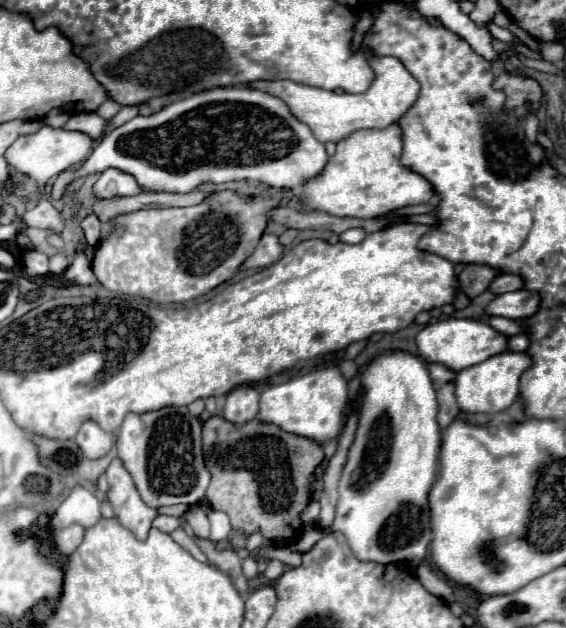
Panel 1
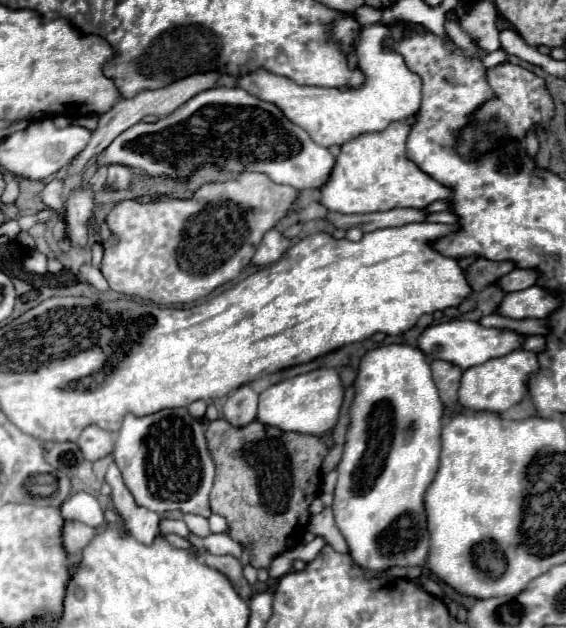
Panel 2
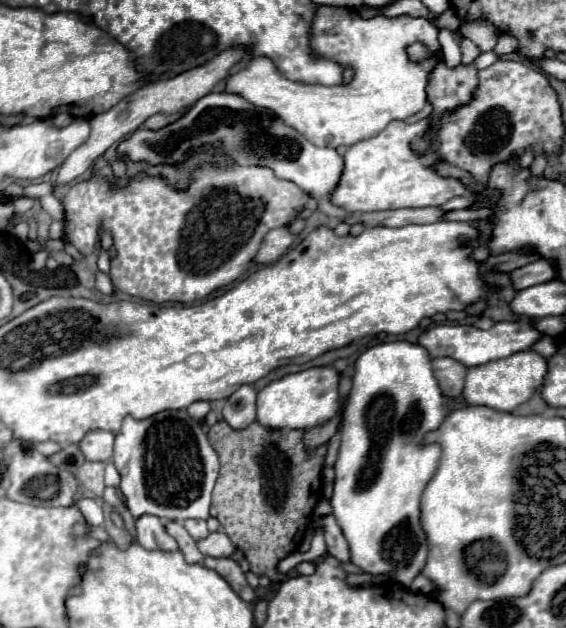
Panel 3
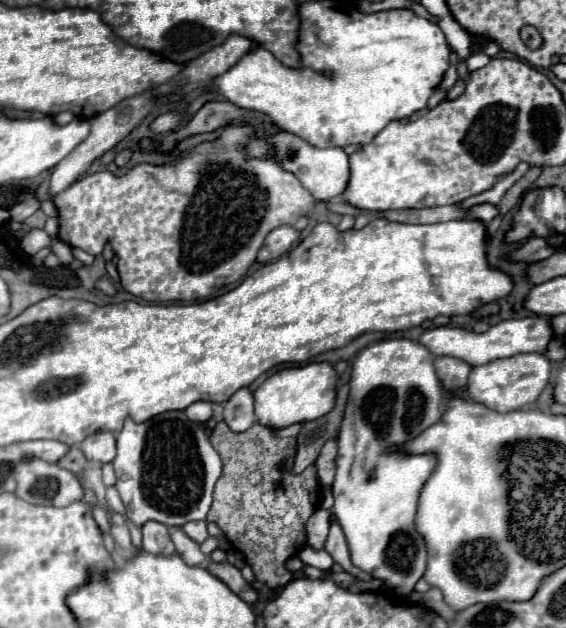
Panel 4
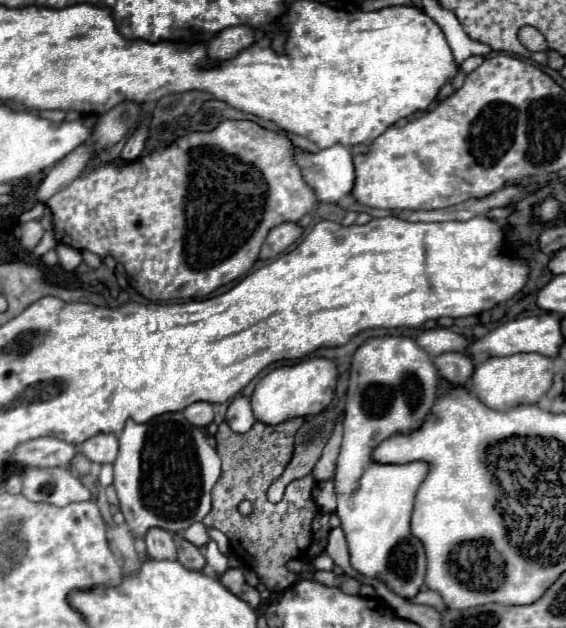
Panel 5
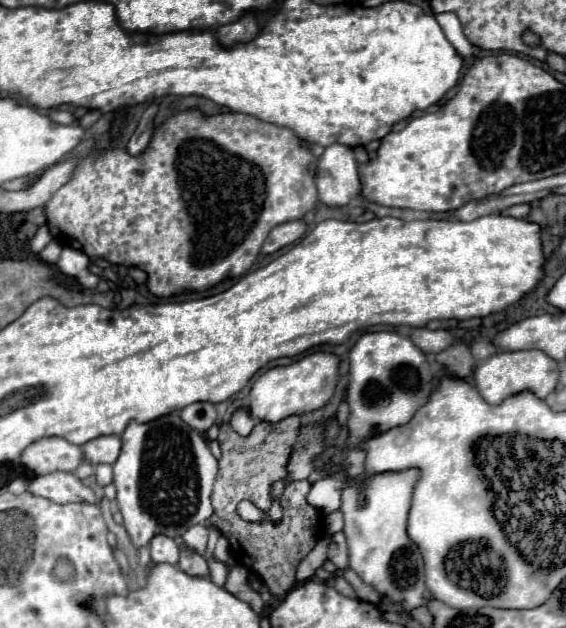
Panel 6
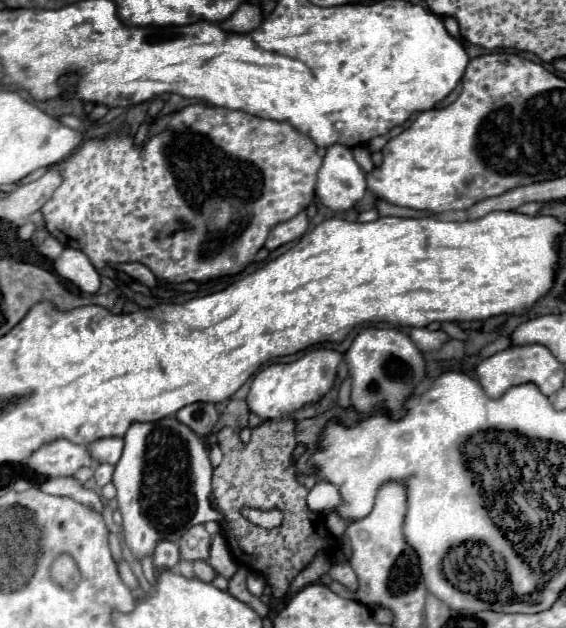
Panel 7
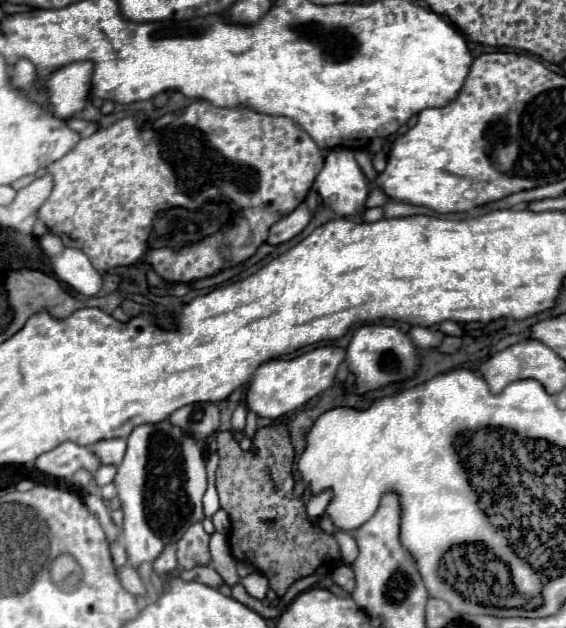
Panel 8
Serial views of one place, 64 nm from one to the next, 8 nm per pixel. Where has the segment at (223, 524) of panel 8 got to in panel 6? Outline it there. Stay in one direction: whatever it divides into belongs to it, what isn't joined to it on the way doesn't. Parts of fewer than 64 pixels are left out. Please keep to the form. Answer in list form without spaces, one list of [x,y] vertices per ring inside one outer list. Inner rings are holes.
[[[178,412],[160,416],[162,422],[130,422],[122,434],[122,450],[114,462],[114,486],[118,492],[118,508],[124,516],[124,528],[130,534],[130,540],[136,548],[148,546],[154,534],[166,534],[180,538],[190,526],[202,524],[212,516],[210,492],[214,478],[218,474],[218,460],[212,456],[204,434],[194,432]]]

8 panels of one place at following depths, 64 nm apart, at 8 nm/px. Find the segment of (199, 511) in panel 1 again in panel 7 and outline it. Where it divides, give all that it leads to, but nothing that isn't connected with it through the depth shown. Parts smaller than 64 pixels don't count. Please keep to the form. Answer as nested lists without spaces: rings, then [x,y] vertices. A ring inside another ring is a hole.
[[[202,524],[192,526],[180,538],[180,556],[184,560],[208,560],[210,554],[210,534]]]

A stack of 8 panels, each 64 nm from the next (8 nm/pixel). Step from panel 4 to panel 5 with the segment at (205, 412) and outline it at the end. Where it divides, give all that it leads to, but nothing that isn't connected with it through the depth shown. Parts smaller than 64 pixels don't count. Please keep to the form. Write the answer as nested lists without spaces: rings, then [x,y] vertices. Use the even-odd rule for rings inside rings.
[[[194,402],[194,404],[190,404],[184,410],[184,416],[186,416],[186,420],[190,420],[190,424],[194,424],[198,428],[204,428],[214,420],[214,412],[212,412],[210,402]]]

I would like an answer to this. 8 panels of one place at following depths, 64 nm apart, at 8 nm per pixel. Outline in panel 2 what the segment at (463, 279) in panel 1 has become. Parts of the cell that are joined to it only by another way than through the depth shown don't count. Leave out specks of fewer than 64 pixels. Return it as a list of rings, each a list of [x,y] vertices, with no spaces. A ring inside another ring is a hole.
[[[478,258],[466,268],[466,282],[470,284],[472,292],[478,294],[488,284],[492,284],[498,278],[502,278],[504,274],[508,274],[512,268],[514,268],[512,262],[490,262],[490,260]]]

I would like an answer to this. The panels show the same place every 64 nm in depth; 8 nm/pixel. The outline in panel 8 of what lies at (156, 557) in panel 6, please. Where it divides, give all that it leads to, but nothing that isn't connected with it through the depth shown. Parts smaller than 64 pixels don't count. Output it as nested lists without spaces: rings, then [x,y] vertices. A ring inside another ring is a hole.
[[[170,544],[170,548],[164,548],[158,556],[158,560],[154,560],[154,570],[156,574],[168,574],[178,566],[176,562],[176,544]]]

